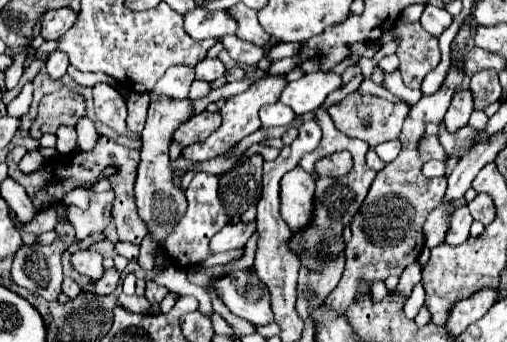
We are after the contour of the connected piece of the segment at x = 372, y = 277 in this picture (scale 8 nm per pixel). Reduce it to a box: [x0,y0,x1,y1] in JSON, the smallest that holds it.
[324,23,472,313]

